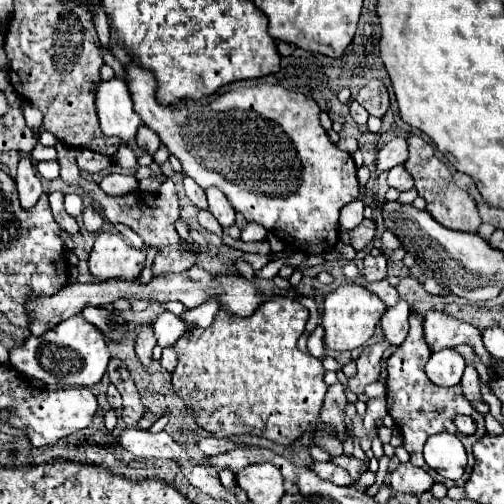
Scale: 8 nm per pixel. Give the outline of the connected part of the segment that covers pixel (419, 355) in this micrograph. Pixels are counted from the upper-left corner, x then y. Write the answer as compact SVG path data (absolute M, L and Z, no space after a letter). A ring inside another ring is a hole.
M411 312L411 316L409 316L409 326L411 326L411 328L409 328L409 334L407 334L403 346L399 346L399 348L391 354L391 358L387 360L387 372L389 372L389 376L387 376L387 408L389 408L389 414L393 416L395 424L399 426L403 438L405 438L405 444L403 444L403 446L405 446L405 450L411 454L411 464L415 464L415 466L419 466L419 468L423 468L423 470L431 470L431 468L425 464L425 460L423 460L423 444L427 442L427 438L429 438L431 434L437 434L437 432L453 432L455 436L459 436L459 440L463 442L468 457L465 474L456 482L449 482L449 480L441 478L437 472L435 472L433 478L435 478L435 482L443 482L445 486L453 486L453 484L463 486L473 470L473 464L475 464L471 446L473 446L473 442L477 442L479 438L483 438L483 434L487 434L487 430L485 430L485 420L483 420L483 416L465 400L465 396L461 394L461 388L459 388L459 386L453 386L453 388L443 390L443 388L435 386L435 384L427 378L423 366L427 364L427 360L429 360L429 356L431 356L431 350L429 350L429 346L427 346L427 342L425 342L425 334L423 334L423 316L417 314L417 312ZM459 414L471 416L471 418L475 420L475 424L477 424L475 434L465 436L465 434L461 434L461 432L455 428L453 418L459 416Z

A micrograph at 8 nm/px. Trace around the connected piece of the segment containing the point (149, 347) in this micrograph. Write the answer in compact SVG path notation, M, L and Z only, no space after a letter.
M151 324L141 326L139 332L137 332L137 338L135 338L135 352L137 352L137 358L139 358L143 364L147 364L147 362L151 360L151 352L153 352L155 344L157 344L157 340L155 340L155 336L153 336Z

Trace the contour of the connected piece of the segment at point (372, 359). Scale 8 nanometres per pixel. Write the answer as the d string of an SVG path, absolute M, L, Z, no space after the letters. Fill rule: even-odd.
M379 342L375 346L367 346L363 348L361 356L357 358L357 376L349 378L349 390L355 394L363 394L365 386L371 382L379 380L379 372L381 372L381 356L387 350L387 342Z

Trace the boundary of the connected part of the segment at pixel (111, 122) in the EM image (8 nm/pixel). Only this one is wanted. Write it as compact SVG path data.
M121 78L103 80L97 86L95 106L105 136L117 136L129 142L135 138L137 128L143 124L139 114L133 110L127 84Z

